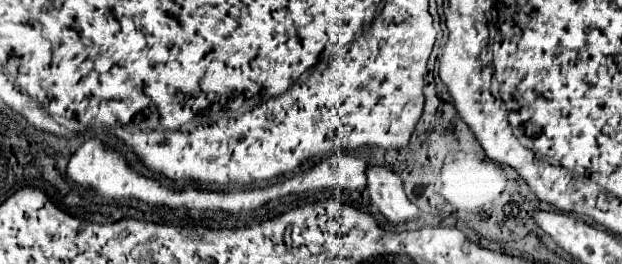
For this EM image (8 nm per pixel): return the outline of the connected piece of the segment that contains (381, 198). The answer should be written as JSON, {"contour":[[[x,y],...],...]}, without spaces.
{"contour":[[[387,165],[367,167],[367,189],[371,203],[387,217],[389,223],[403,223],[421,215],[419,207],[407,199],[401,179]]]}

